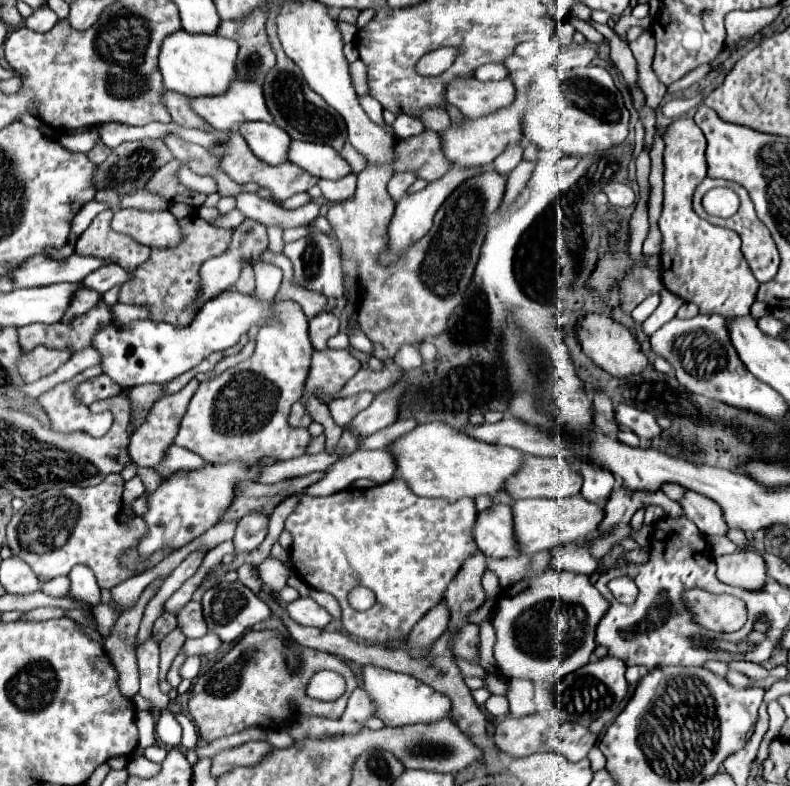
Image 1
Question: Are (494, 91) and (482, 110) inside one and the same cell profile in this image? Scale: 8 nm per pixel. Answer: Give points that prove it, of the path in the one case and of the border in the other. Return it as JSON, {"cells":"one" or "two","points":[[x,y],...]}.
{"cells":"one","points":[[491,102]]}

